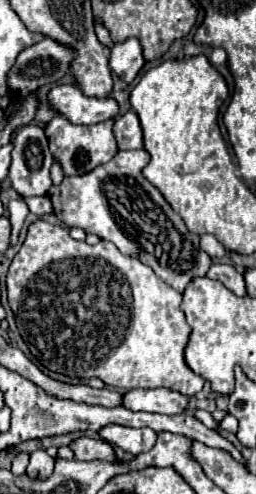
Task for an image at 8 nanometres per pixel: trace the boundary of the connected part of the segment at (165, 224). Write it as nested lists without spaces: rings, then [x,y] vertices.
[[[145,149],[119,151],[109,163],[81,177],[65,177],[61,185],[49,189],[55,215],[67,227],[81,227],[85,233],[95,233],[119,247],[123,255],[135,257],[149,265],[161,281],[183,293],[195,277],[205,277],[211,267],[211,257],[201,249],[199,237],[191,233],[183,219],[171,209],[155,185],[143,177],[143,167],[149,163]]]

